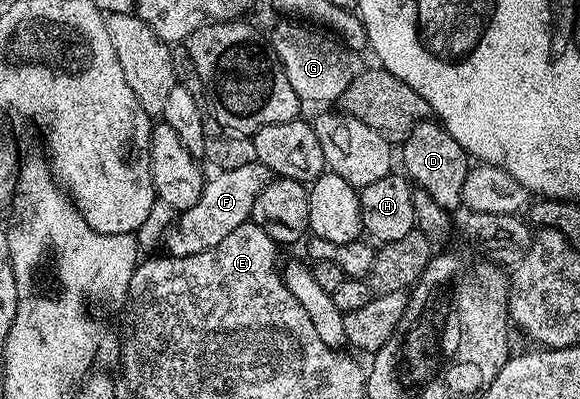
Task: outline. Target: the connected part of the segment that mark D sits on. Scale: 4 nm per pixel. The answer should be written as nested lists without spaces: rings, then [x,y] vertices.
[[[431,118],[422,119],[418,125],[402,141],[404,147],[404,167],[407,178],[419,190],[430,193],[439,207],[453,209],[460,207],[462,200],[462,185],[466,181],[470,170],[470,156],[467,151],[450,137],[450,133],[444,130],[439,122]]]

